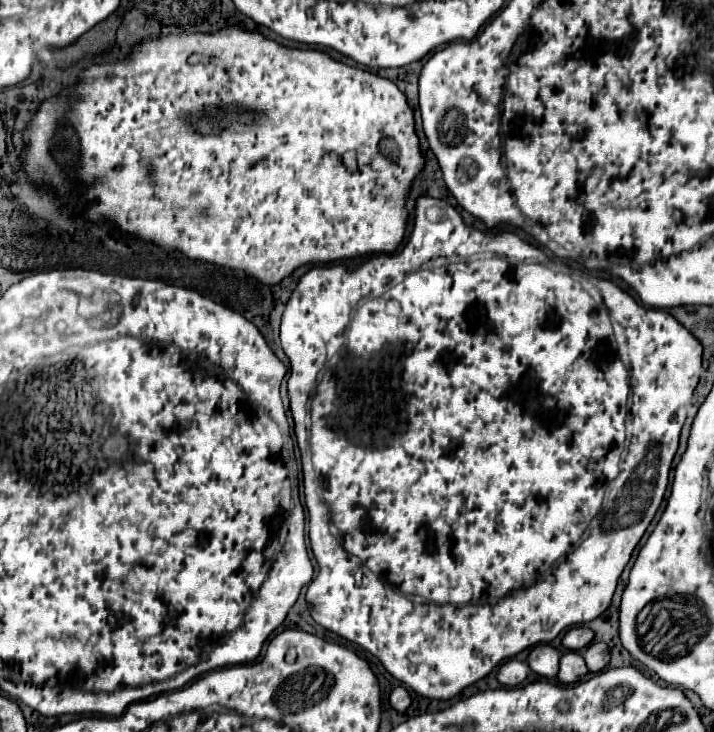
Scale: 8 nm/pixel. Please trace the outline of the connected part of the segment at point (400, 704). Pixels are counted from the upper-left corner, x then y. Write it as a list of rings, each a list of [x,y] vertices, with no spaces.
[[[399,686],[399,688],[395,688],[395,690],[391,692],[391,698],[389,698],[389,702],[391,702],[391,706],[393,706],[395,710],[399,710],[399,712],[405,712],[405,710],[411,706],[411,696],[409,696],[407,688]]]

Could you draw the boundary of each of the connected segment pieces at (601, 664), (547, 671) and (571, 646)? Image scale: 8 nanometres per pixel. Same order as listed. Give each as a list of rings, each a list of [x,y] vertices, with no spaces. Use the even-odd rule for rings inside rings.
[[[593,642],[585,652],[589,672],[601,672],[609,664],[609,648],[603,642]]]
[[[537,644],[529,652],[527,664],[535,674],[545,676],[545,678],[555,678],[559,670],[559,658],[561,658],[559,650],[553,648],[551,644]]]
[[[571,628],[563,636],[563,646],[567,650],[581,650],[593,642],[593,632],[589,628]]]

